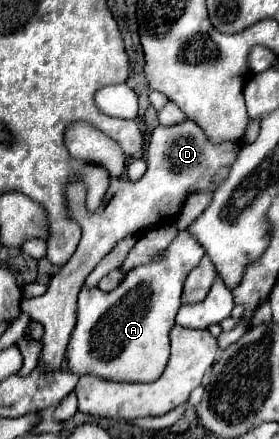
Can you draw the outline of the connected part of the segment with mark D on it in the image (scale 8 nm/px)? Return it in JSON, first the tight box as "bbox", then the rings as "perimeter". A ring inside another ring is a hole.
{"bbox":[22,120,242,372],"perimeter":[[[184,120],[174,126],[156,126],[148,148],[146,148],[146,164],[148,170],[138,182],[120,180],[110,176],[108,192],[104,194],[102,204],[94,214],[88,214],[82,226],[82,238],[74,256],[60,268],[60,272],[50,280],[48,290],[44,296],[38,298],[24,298],[22,312],[26,312],[32,320],[44,326],[42,334],[42,352],[38,364],[44,366],[44,372],[56,372],[62,368],[66,346],[70,334],[76,326],[76,298],[86,280],[86,276],[98,266],[98,262],[108,256],[114,246],[126,238],[136,236],[144,230],[162,226],[162,220],[176,220],[182,212],[184,200],[190,194],[210,192],[214,184],[214,176],[220,168],[232,166],[236,154],[242,150],[242,142],[220,142],[214,144],[200,126],[192,120]]]}

